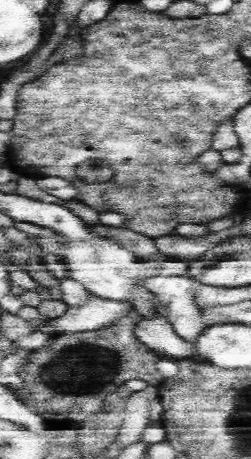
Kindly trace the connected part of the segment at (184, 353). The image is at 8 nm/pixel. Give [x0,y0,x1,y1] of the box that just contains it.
[136,315,198,361]

